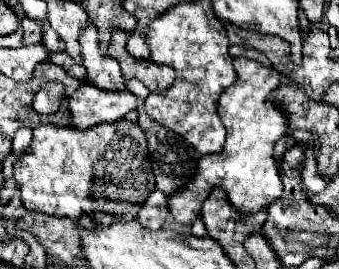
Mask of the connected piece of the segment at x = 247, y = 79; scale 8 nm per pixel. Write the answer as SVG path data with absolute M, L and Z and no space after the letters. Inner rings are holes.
M235 57L233 67L237 73L237 81L227 87L217 101L217 115L227 129L223 151L221 155L203 155L197 163L197 173L191 183L187 183L183 191L175 191L167 201L169 211L181 225L191 225L197 219L197 215L201 213L201 203L215 187L221 187L227 193L229 203L241 215L255 215L257 211L279 199L283 191L279 169L273 159L273 147L277 139L287 133L287 119L283 119L283 113L275 109L275 105L267 99L269 93L279 85L281 75L279 71L259 65L247 57Z

